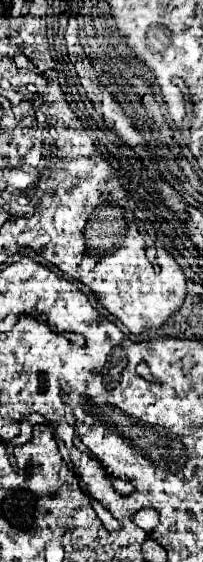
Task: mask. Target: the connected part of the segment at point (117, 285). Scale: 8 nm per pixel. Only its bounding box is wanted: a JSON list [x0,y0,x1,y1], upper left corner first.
[76,232,186,334]

